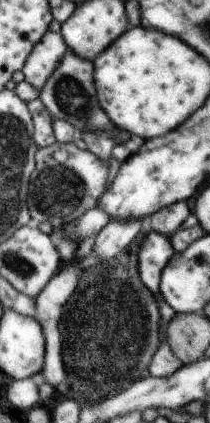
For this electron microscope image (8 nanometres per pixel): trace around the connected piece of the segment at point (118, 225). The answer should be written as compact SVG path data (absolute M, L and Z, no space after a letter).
M111 220L96 234L92 253L95 253L101 262L111 260L122 253L133 239L137 238L141 229L139 220Z

